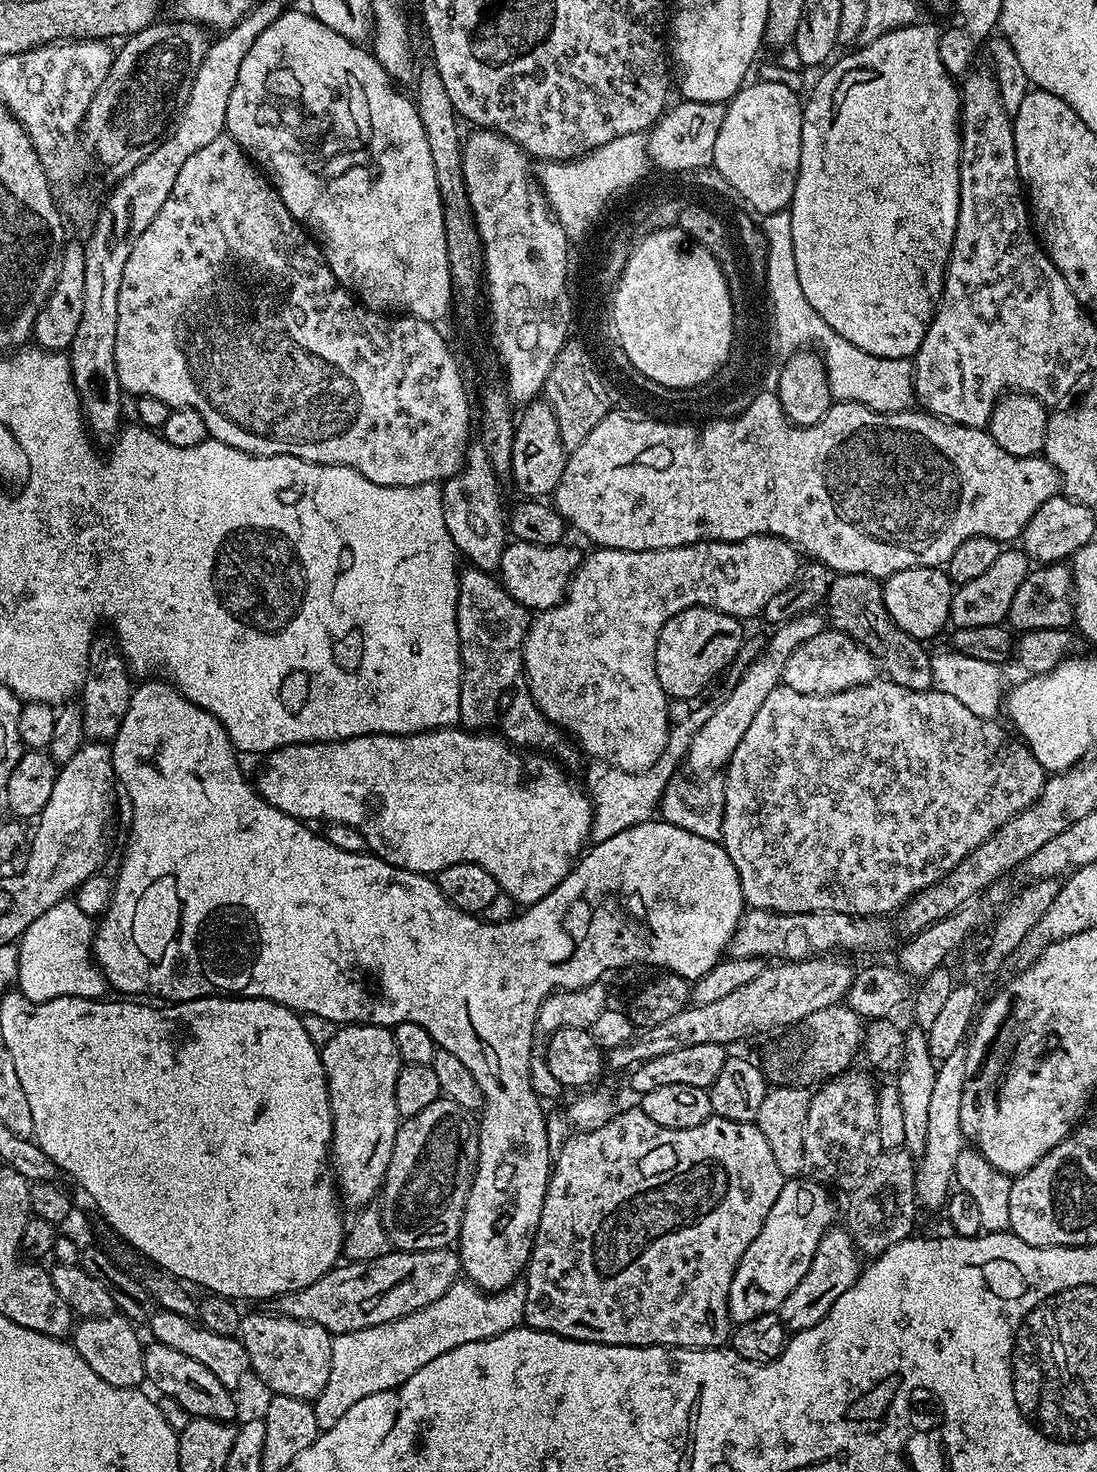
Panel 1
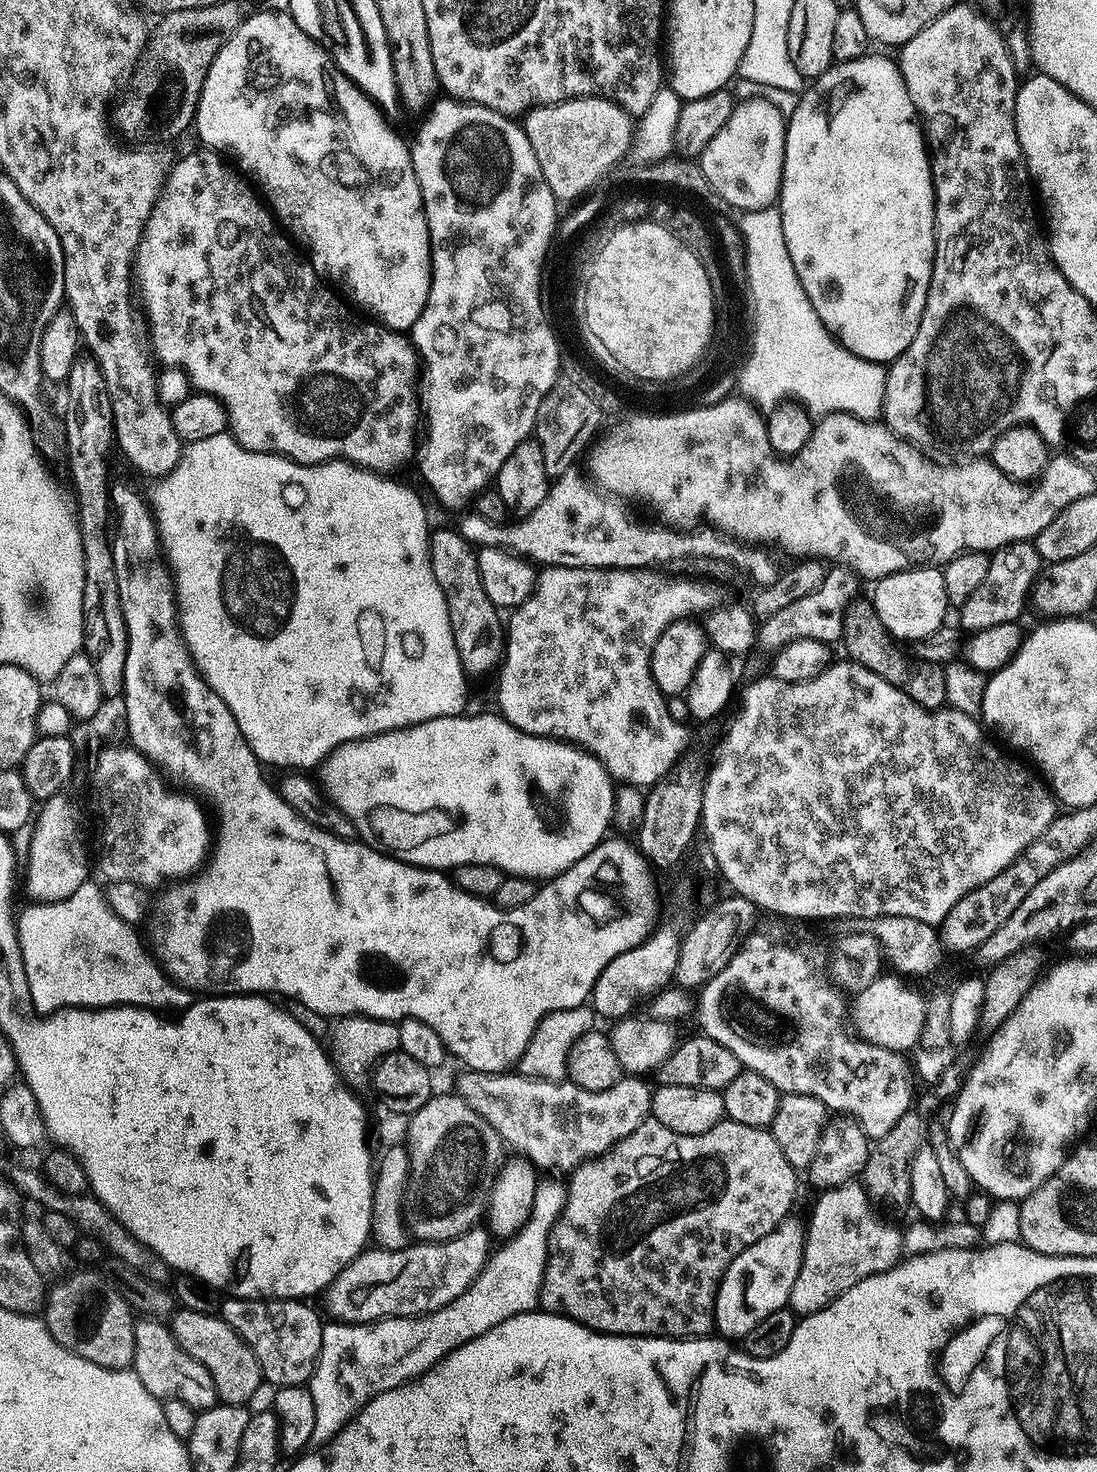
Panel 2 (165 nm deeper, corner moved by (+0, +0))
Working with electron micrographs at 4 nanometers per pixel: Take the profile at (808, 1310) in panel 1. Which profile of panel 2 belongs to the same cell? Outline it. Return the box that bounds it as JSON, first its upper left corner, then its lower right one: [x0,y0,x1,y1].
[788,1180,903,1318]

